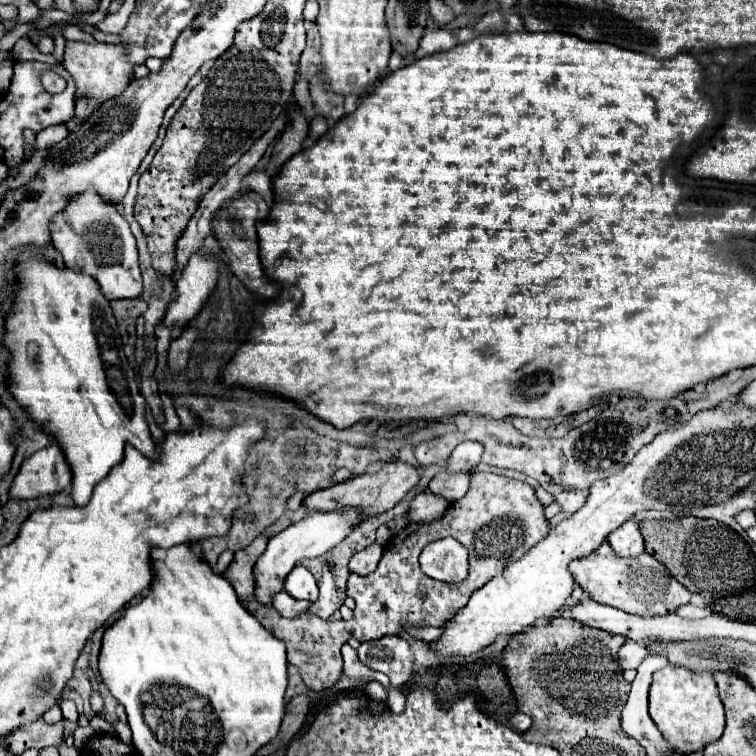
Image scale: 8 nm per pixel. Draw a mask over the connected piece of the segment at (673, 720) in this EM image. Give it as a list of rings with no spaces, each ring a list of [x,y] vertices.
[[[666,665],[654,673],[650,685],[650,717],[662,737],[680,753],[702,751],[724,731],[724,705],[718,697],[716,681],[710,671],[694,673],[680,665]]]

